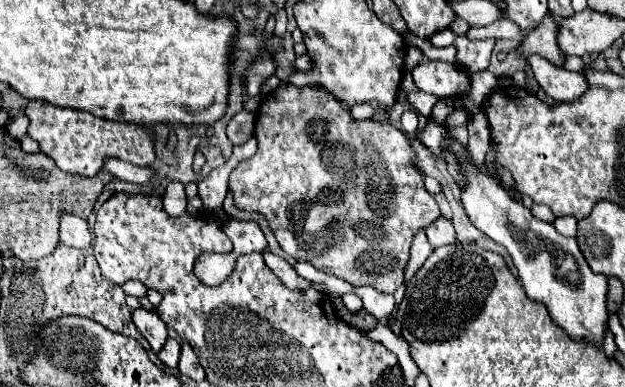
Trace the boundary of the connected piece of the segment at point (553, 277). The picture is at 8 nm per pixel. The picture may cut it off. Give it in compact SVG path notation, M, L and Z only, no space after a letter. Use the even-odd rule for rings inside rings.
M458 160L458 162L460 162L460 168L468 176L468 186L462 190L462 204L464 204L464 210L470 218L470 222L480 232L484 232L486 236L490 236L494 242L502 244L508 250L508 254L512 256L514 266L518 270L518 278L524 286L526 296L530 300L542 302L548 308L552 322L556 326L560 326L572 340L588 340L588 342L600 344L602 336L604 336L606 320L608 320L608 312L606 312L606 282L608 282L608 278L604 274L594 274L590 270L590 266L588 266L588 262L584 262L584 256L580 254L578 242L574 238L566 238L552 224L536 220L528 208L524 208L520 202L510 198L510 194L498 184L496 178L492 178L490 174L486 174L478 166L464 164L462 160Z

